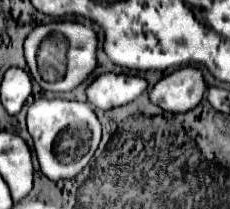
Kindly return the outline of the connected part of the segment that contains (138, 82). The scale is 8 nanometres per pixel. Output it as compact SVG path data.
M106 72L88 84L86 98L94 108L108 112L136 100L146 90L146 86L146 80L140 76Z

